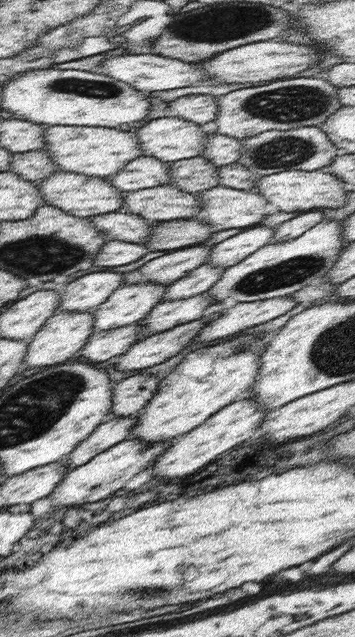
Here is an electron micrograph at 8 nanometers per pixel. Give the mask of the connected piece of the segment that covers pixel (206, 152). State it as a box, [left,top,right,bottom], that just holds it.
[201,132,243,168]

